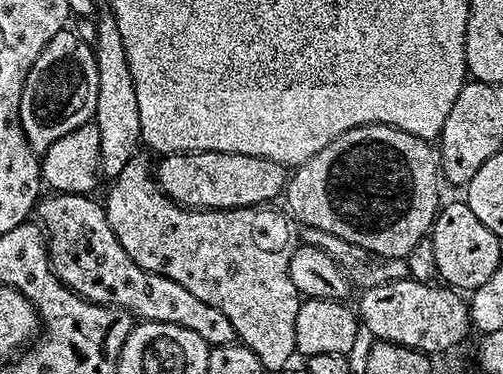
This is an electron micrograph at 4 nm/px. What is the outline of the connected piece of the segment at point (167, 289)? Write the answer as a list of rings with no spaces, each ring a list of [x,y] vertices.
[[[48,194],[34,209],[35,219],[46,229],[48,261],[62,283],[94,304],[127,308],[141,321],[194,330],[194,334],[212,348],[237,343],[234,326],[222,310],[210,306],[210,302],[202,302],[202,298],[190,294],[186,286],[178,286],[178,282],[162,274],[142,270],[142,266],[122,250],[122,242],[118,242],[114,230],[110,230],[104,204],[92,199],[96,198]]]

